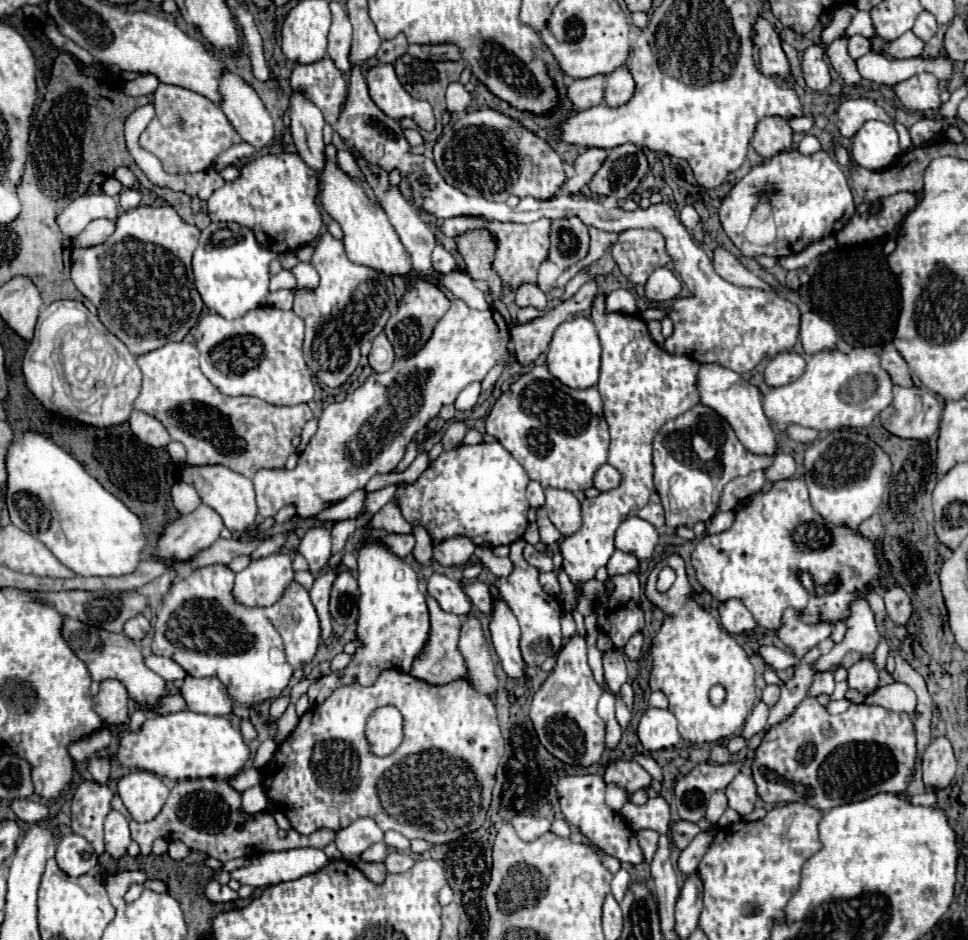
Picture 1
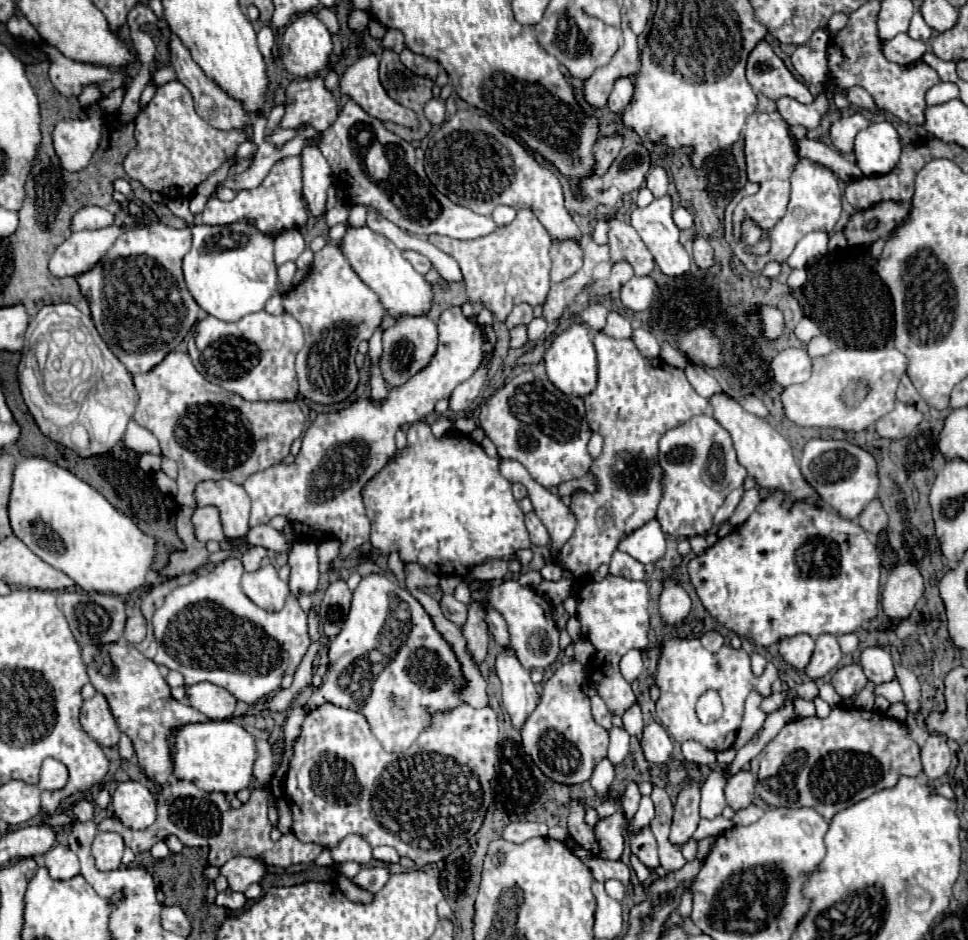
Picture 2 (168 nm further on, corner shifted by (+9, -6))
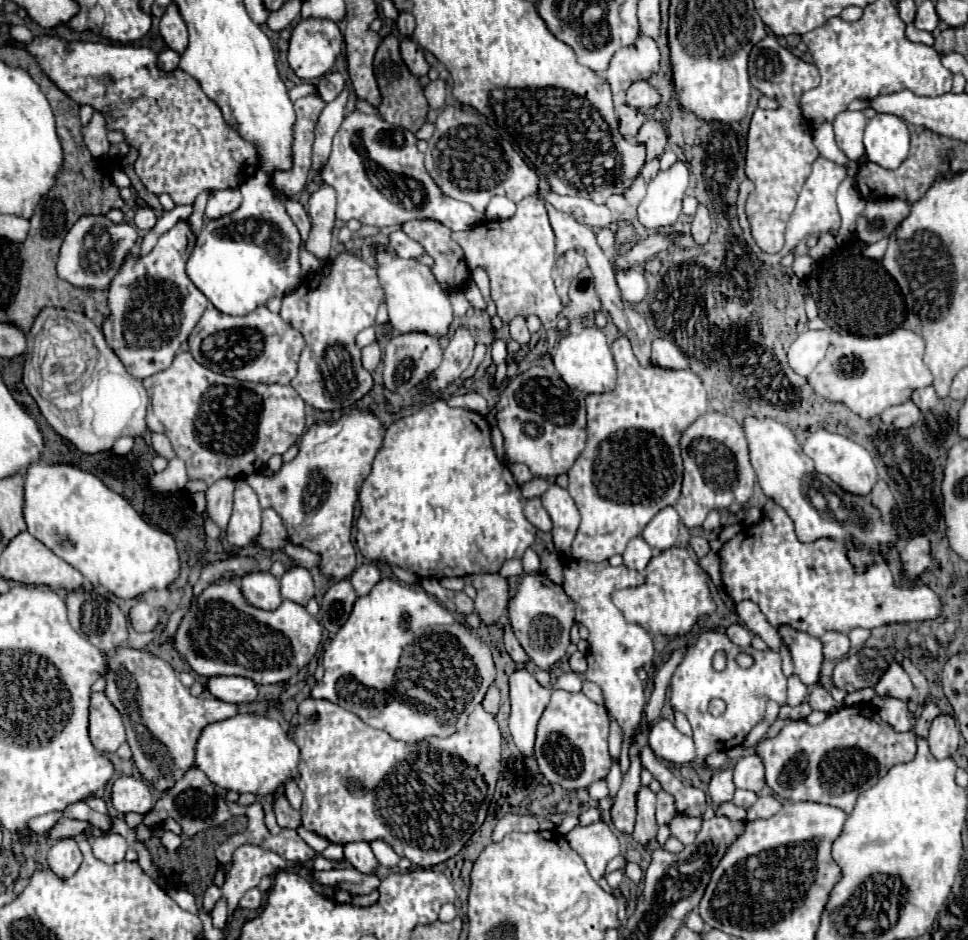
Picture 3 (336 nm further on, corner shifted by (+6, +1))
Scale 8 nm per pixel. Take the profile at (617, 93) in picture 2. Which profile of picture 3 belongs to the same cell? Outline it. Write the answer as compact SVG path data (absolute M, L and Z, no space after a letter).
M634 82L626 94L626 102L634 108L656 108L660 104L660 94L650 82Z

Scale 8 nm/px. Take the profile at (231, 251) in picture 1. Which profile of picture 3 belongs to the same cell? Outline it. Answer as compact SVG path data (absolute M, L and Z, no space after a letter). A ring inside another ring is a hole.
M256 170L256 174L252 174L252 176L250 176L250 178L248 178L248 180L242 184L242 186L240 186L240 190L242 190L242 196L244 196L244 200L242 200L240 208L238 208L238 210L234 210L234 212L232 212L232 214L228 214L228 216L222 216L222 218L218 218L218 220L210 220L210 222L208 222L208 224L202 228L202 232L200 232L200 234L198 234L198 238L196 238L196 246L194 246L194 250L192 250L190 258L188 258L188 264L186 264L186 274L188 274L188 278L194 282L194 286L196 286L196 288L198 288L198 290L200 290L200 292L202 292L202 294L204 294L204 296L206 296L206 298L208 298L208 300L210 300L210 302L212 302L212 304L214 304L214 306L220 310L220 312L222 312L222 314L230 314L230 316L244 316L244 314L250 314L250 312L252 312L252 310L256 310L258 306L266 304L270 298L274 298L274 296L280 296L280 298L282 298L284 294L288 294L288 292L294 292L294 290L300 286L302 278L304 278L304 272L302 272L302 268L300 268L300 262L298 262L298 252L300 252L300 234L298 234L298 228L294 226L294 222L292 222L292 220L290 220L290 216L286 214L286 210L284 210L284 204L282 204L282 200L278 198L278 192L276 192L276 190L274 190L274 186L272 186L272 180L270 180L270 176L268 176L264 170ZM270 228L278 228L278 230L282 232L282 246L278 246L278 248L280 248L280 250L278 250L280 254L278 254L278 252L274 252L274 254L272 254L272 252L266 248L266 238L268 238L266 234L268 234L268 230L270 230Z

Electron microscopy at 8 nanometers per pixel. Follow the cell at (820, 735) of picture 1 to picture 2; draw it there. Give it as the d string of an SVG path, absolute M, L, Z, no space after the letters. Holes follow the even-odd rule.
M837 705L831 709L831 715L825 719L819 717L803 717L789 721L779 735L767 743L767 747L751 761L751 773L757 777L755 795L773 807L811 807L827 821L841 809L855 805L869 795L891 789L897 785L899 777L919 777L921 761L919 761L919 745L911 737L911 729L905 721L897 721L879 711L863 711L857 707ZM789 757L789 779L779 779Z

